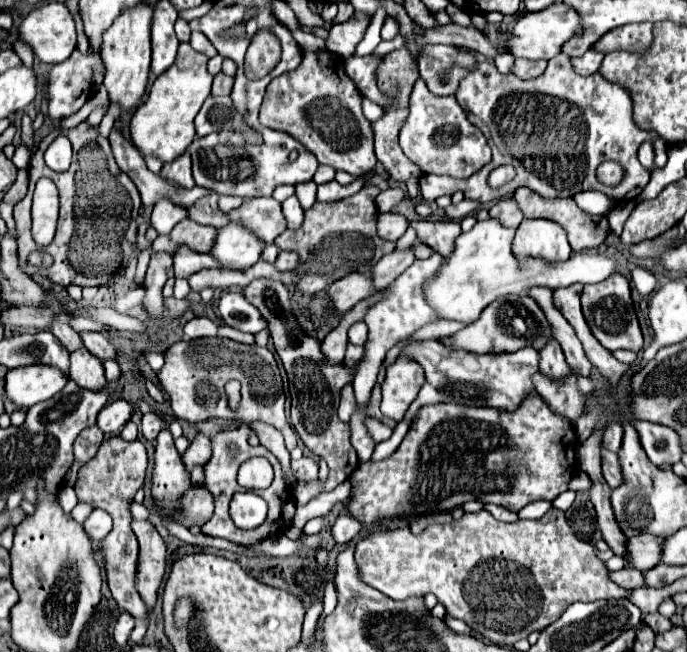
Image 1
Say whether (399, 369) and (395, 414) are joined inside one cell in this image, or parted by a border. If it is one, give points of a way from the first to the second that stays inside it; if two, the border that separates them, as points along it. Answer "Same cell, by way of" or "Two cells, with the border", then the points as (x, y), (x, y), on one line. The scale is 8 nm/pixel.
Same cell, by way of (388, 395)

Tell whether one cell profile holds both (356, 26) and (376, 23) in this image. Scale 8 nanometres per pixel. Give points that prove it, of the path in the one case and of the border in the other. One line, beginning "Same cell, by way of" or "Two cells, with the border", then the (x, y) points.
Two cells, with the border (354, 55), (356, 46), (360, 43), (360, 40), (362, 40), (364, 34), (366, 33), (366, 30), (368, 29), (371, 17)

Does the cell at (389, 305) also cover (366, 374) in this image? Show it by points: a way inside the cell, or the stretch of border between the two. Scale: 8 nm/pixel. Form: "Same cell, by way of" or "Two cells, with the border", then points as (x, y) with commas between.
Same cell, by way of (367, 373)

